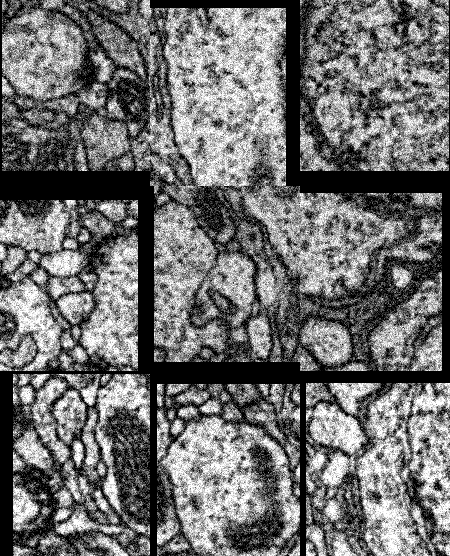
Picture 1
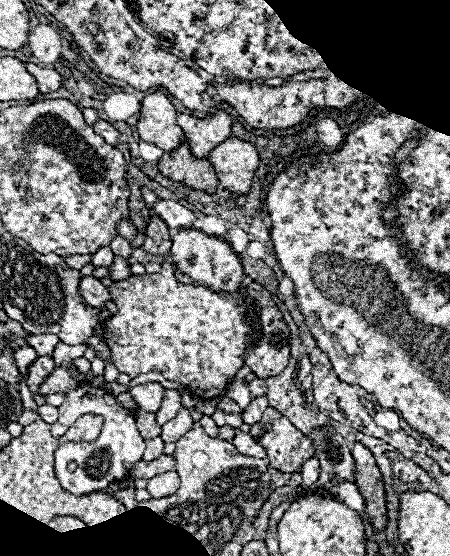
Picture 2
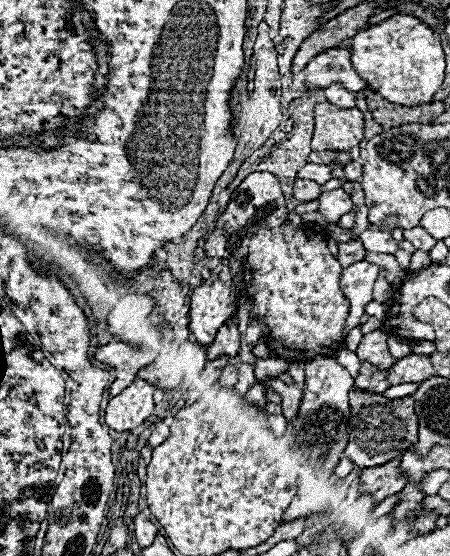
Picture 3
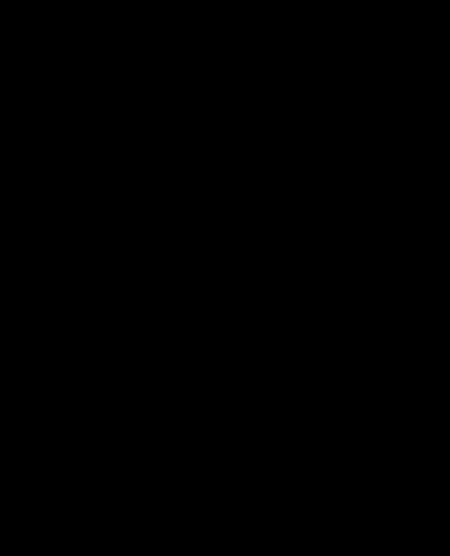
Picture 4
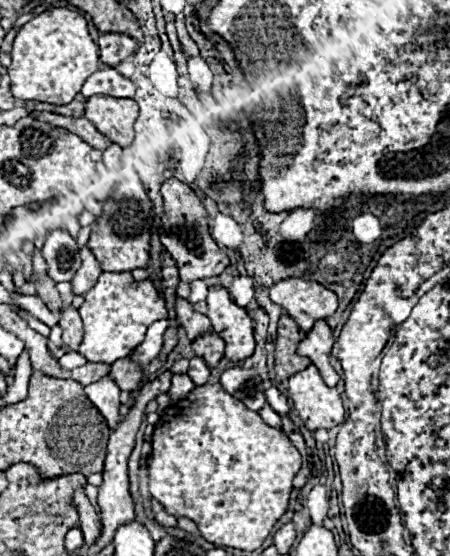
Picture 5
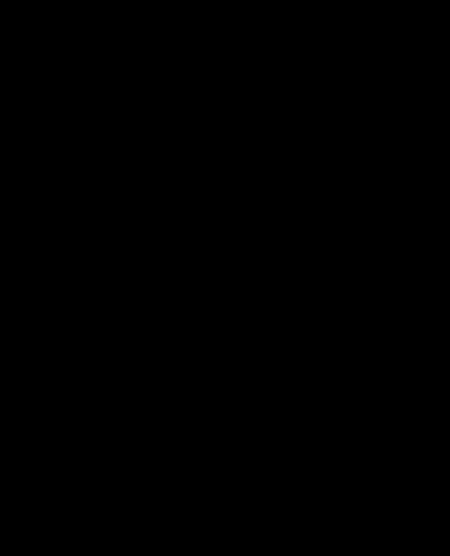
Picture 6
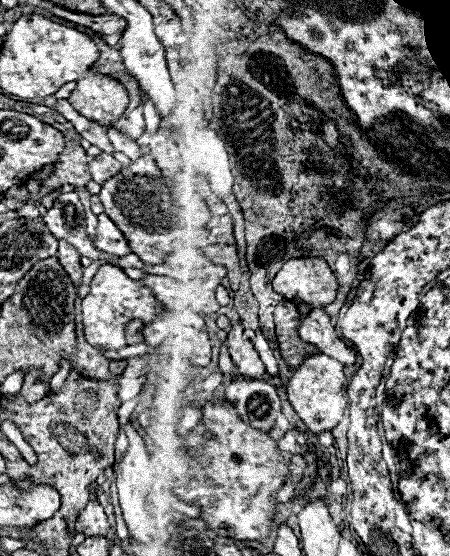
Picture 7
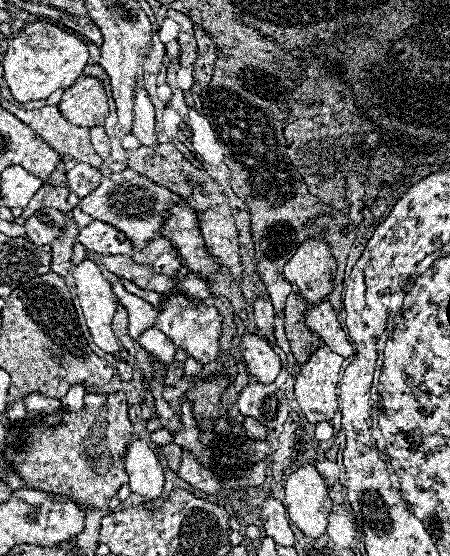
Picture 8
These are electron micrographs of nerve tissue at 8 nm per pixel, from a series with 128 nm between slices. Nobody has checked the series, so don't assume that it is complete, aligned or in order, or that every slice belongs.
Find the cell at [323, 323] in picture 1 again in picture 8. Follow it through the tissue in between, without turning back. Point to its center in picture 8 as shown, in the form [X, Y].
[313, 271]

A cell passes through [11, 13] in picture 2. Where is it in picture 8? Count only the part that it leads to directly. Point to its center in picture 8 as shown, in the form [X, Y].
[306, 496]

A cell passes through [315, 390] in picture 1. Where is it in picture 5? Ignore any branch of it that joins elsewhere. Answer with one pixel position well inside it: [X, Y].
[287, 364]

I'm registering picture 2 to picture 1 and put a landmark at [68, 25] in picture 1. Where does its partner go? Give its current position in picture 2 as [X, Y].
[357, 531]

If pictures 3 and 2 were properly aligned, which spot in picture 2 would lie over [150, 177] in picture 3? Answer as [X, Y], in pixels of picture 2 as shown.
[353, 263]

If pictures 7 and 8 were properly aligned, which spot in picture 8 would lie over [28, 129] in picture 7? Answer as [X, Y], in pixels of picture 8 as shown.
[17, 144]

